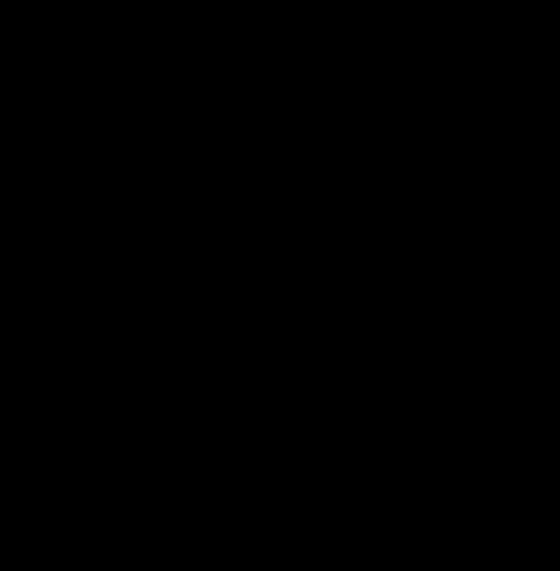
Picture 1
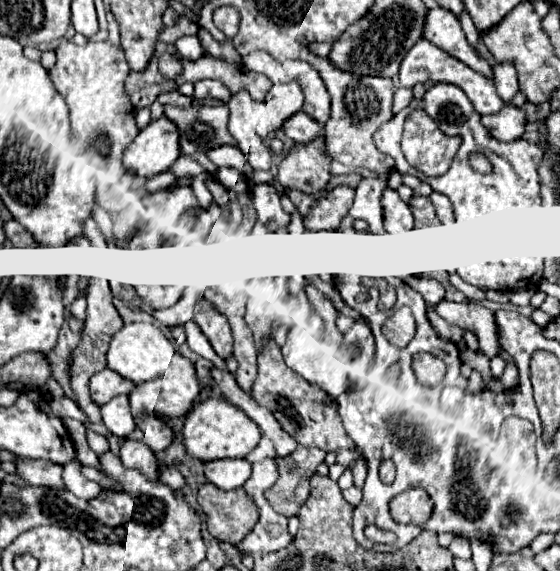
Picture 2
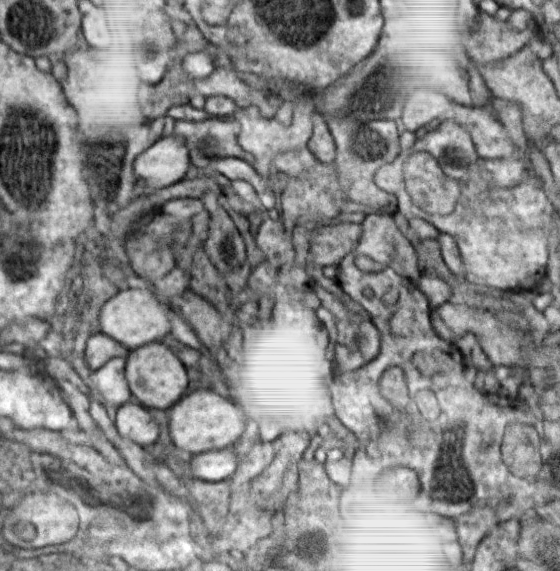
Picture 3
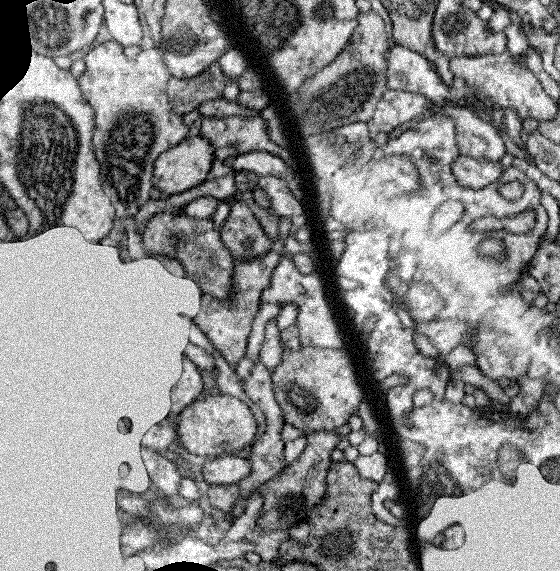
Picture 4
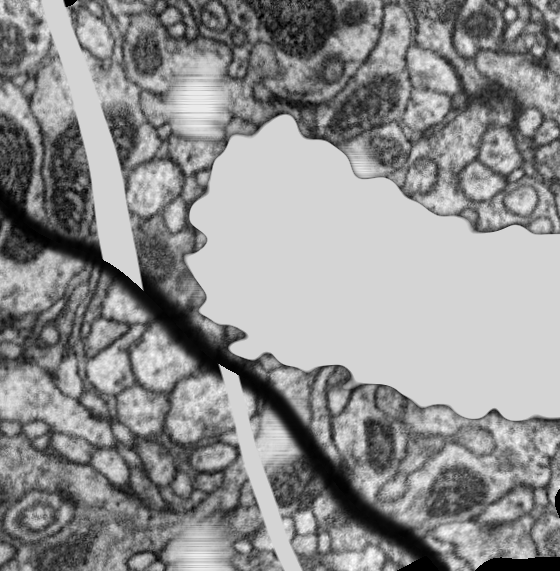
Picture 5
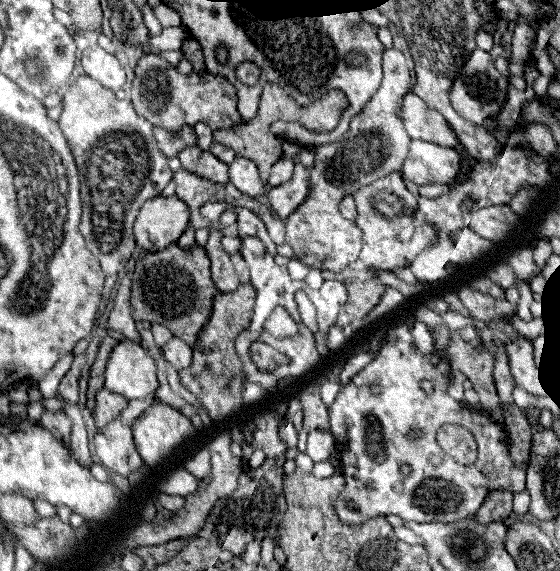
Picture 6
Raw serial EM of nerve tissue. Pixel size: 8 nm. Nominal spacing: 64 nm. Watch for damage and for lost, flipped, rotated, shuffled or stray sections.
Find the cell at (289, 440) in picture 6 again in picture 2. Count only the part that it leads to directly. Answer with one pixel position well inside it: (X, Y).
(311, 419)

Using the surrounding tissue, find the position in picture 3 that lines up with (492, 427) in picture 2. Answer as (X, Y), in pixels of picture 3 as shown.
(497, 426)

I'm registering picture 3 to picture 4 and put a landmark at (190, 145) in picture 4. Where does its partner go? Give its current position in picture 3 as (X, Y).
(164, 147)

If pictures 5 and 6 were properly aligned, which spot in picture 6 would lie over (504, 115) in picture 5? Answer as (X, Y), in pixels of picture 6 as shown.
(532, 166)

